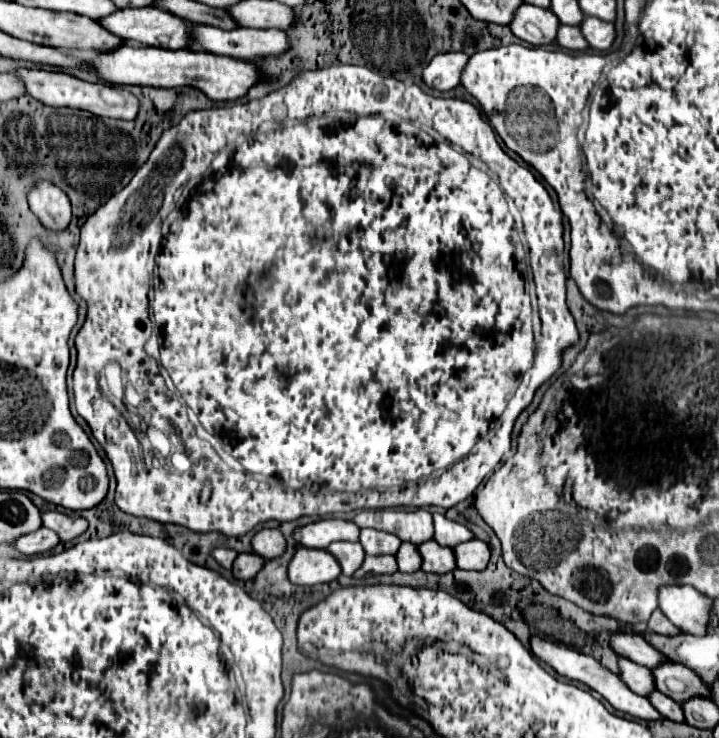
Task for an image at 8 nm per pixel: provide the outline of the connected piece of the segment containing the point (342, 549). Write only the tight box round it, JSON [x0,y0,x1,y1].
[327,542,365,576]

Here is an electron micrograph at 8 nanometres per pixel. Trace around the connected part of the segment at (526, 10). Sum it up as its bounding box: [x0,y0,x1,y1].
[511,4,561,46]

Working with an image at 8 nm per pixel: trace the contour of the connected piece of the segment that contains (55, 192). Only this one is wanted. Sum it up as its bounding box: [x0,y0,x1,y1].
[29,180,71,232]

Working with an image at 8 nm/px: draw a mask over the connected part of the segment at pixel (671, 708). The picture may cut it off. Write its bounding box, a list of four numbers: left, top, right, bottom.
[649,690,685,722]

